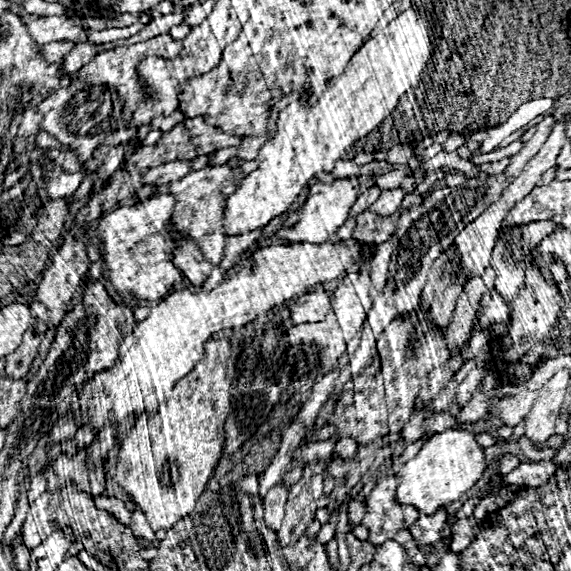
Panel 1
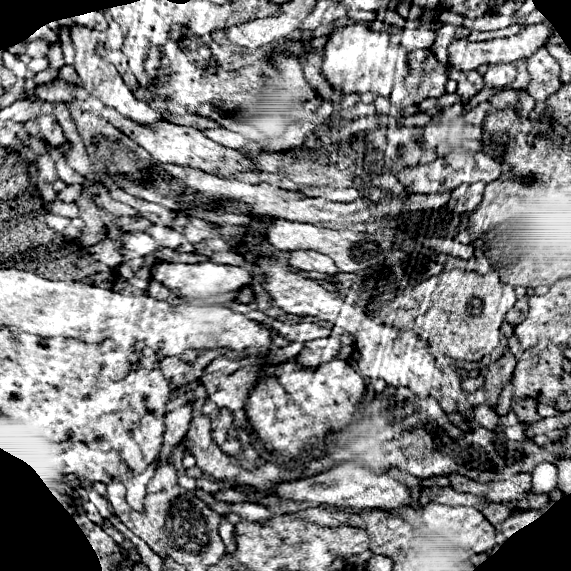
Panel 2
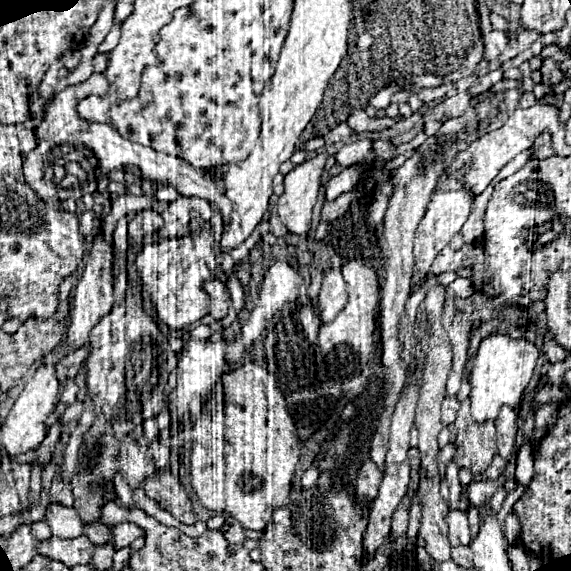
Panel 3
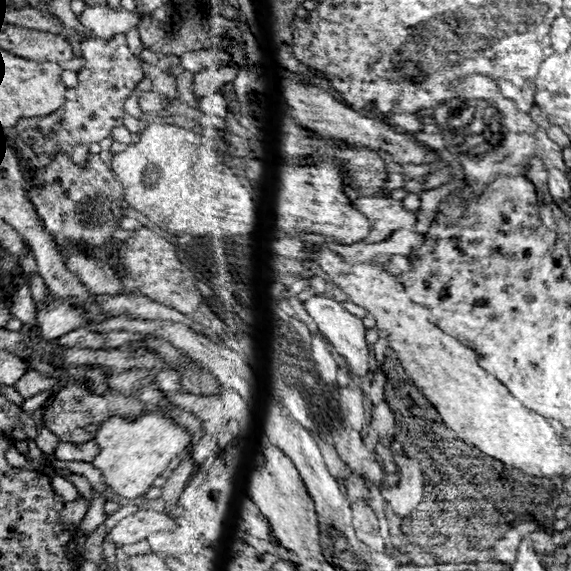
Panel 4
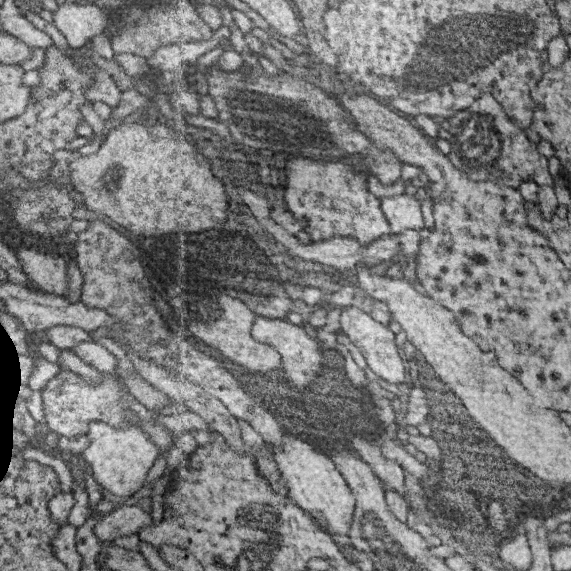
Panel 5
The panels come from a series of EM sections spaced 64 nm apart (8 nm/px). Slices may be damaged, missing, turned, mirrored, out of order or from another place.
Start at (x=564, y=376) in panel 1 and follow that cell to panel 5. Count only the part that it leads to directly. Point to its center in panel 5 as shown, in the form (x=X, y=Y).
(x=124, y=521)

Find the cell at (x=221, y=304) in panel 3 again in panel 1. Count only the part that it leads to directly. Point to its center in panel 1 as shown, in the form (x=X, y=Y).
(x=196, y=268)

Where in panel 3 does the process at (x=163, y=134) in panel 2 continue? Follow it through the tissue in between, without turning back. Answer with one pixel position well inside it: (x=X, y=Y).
(x=444, y=218)

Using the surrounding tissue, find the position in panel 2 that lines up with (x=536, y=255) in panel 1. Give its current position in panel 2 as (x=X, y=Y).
(x=147, y=78)

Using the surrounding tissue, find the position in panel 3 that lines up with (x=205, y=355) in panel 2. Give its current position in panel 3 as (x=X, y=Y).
(x=215, y=203)

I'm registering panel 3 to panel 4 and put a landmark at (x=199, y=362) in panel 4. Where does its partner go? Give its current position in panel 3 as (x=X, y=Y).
(x=427, y=378)

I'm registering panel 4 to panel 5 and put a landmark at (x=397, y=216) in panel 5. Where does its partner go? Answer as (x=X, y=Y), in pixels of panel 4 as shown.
(x=378, y=219)

